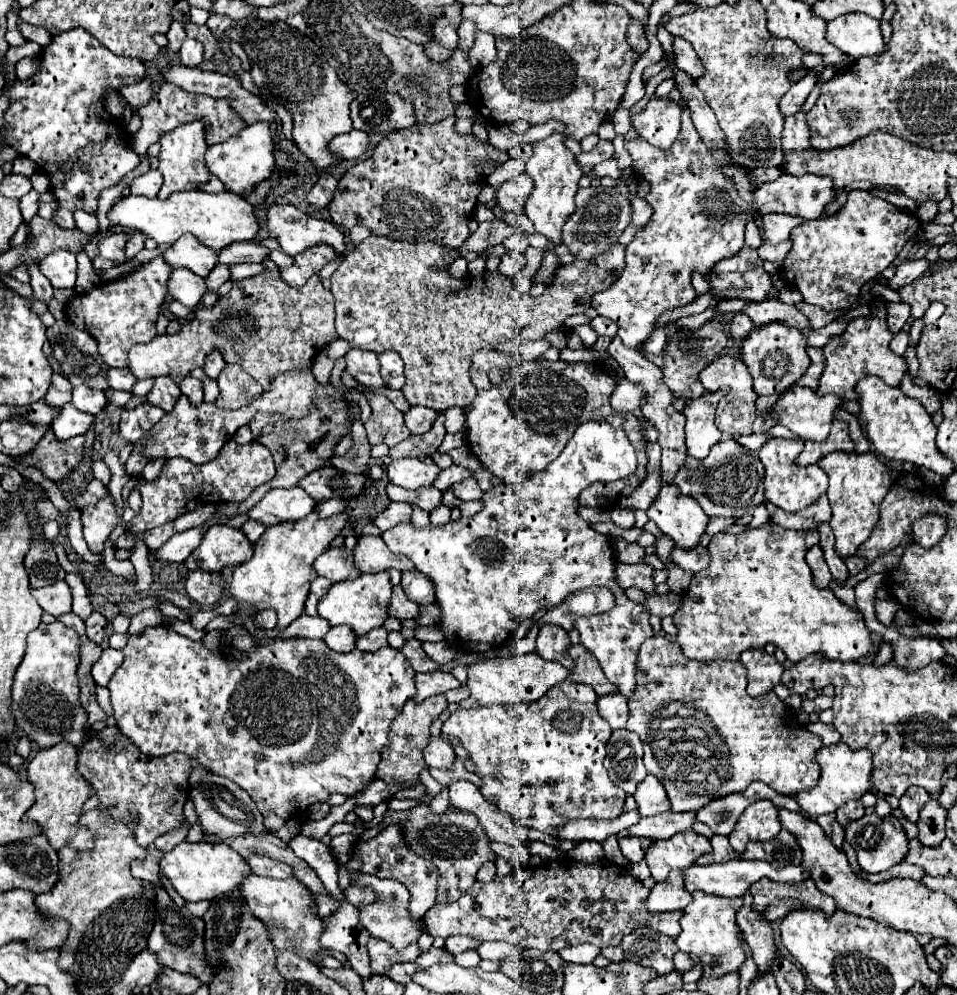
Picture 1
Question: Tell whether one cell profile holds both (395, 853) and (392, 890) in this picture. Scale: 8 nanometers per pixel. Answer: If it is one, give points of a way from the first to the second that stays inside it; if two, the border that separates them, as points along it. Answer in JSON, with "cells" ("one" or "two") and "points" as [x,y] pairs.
{"cells":"two","points":[[359,872],[374,875],[379,877],[379,879],[394,879],[403,883],[411,894],[411,915],[414,915],[417,919],[422,919]]}

